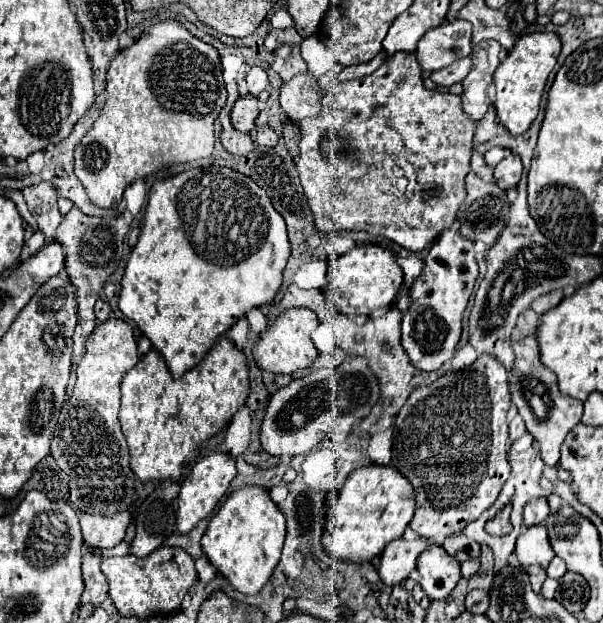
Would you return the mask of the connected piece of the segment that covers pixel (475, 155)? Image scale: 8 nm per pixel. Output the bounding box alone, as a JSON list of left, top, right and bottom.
[456,152,510,248]

